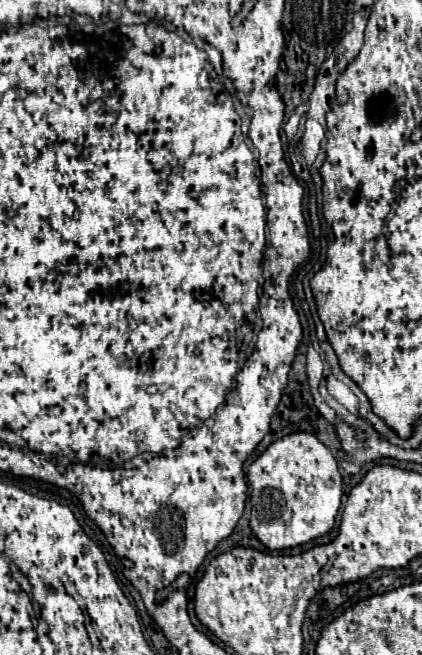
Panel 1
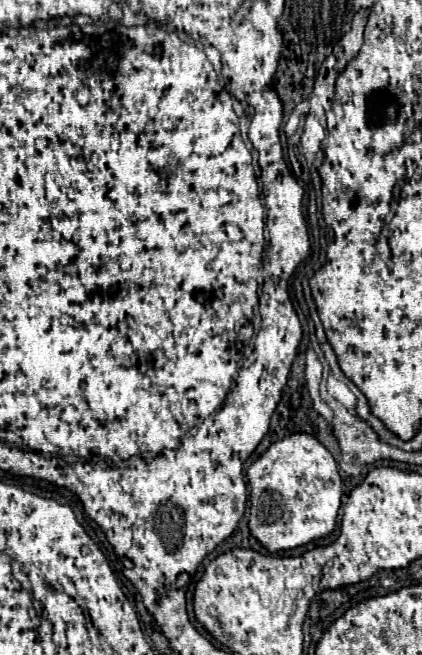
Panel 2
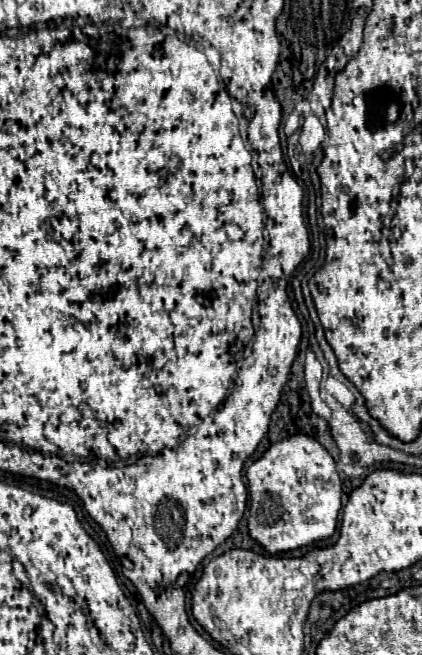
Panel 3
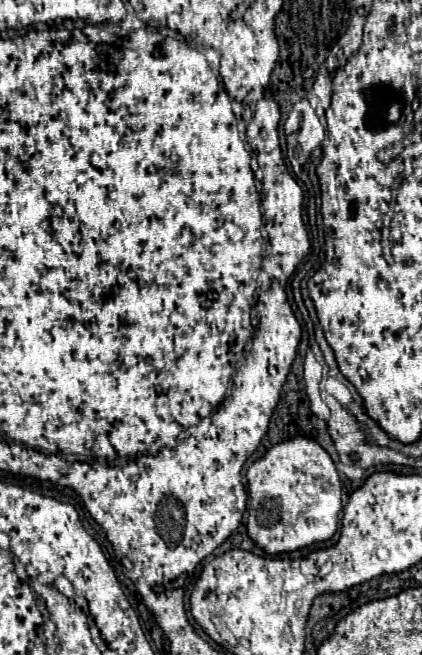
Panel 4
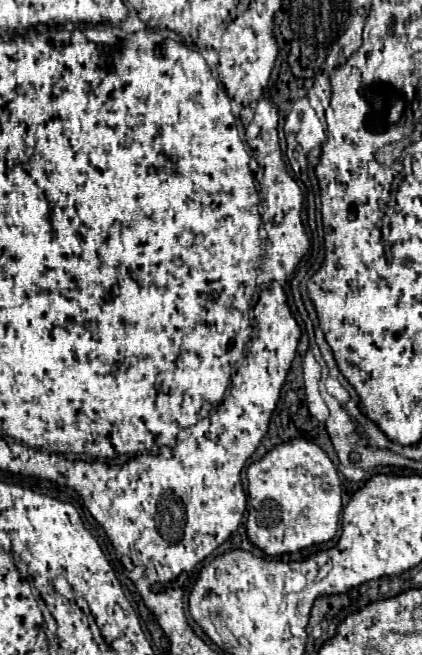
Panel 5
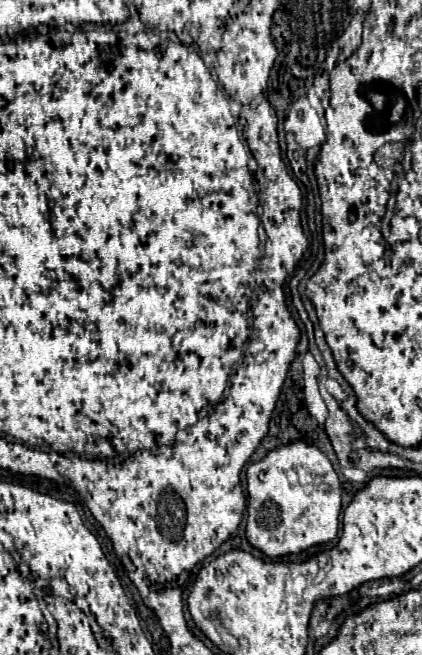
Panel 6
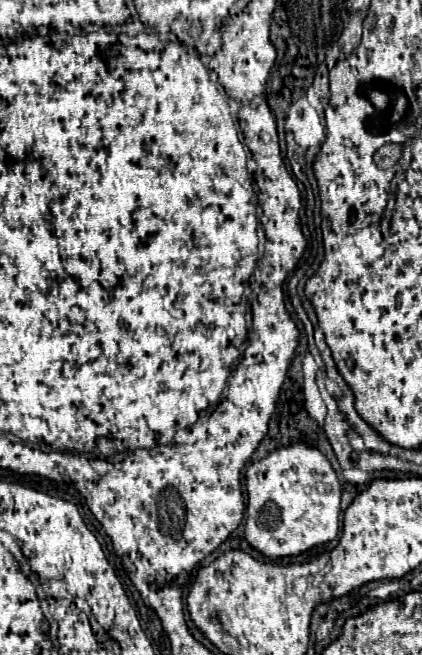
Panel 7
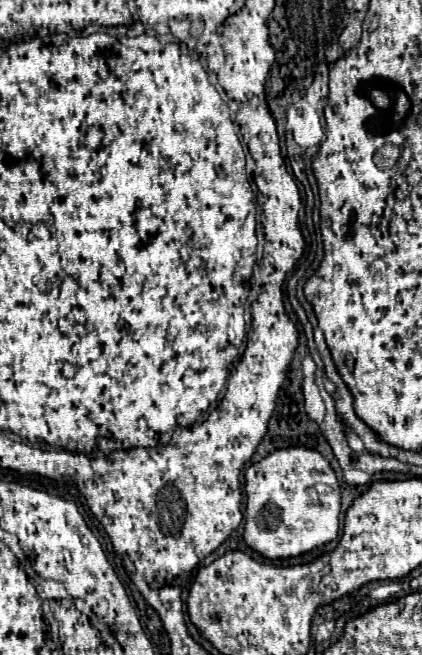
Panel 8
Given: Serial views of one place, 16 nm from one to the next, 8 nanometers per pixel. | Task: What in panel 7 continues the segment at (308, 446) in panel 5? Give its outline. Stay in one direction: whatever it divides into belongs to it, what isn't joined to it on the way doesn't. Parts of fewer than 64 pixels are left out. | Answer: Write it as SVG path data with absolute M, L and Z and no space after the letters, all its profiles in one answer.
M292 444L246 470L246 542L266 558L298 556L338 536L342 489L330 462L316 448Z

